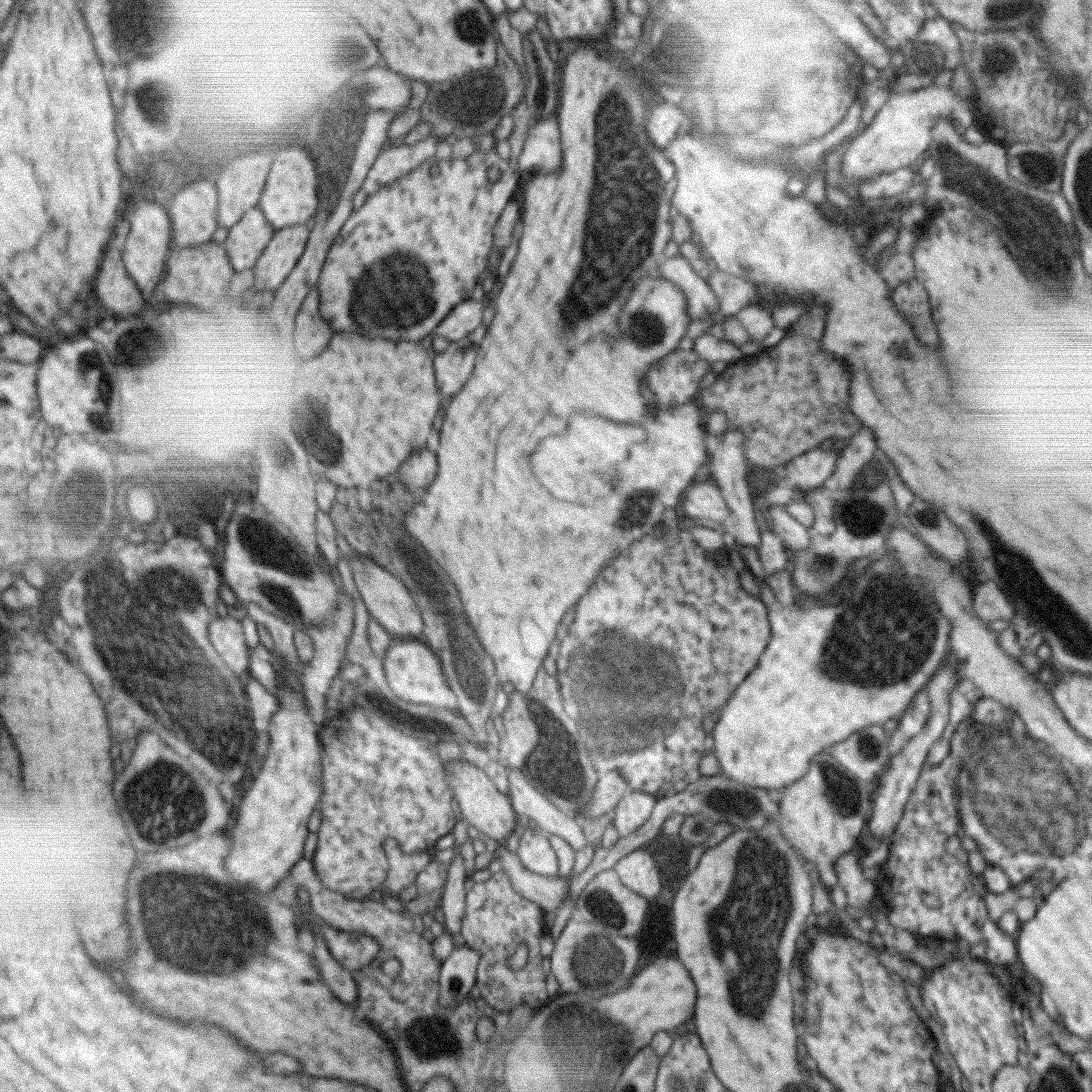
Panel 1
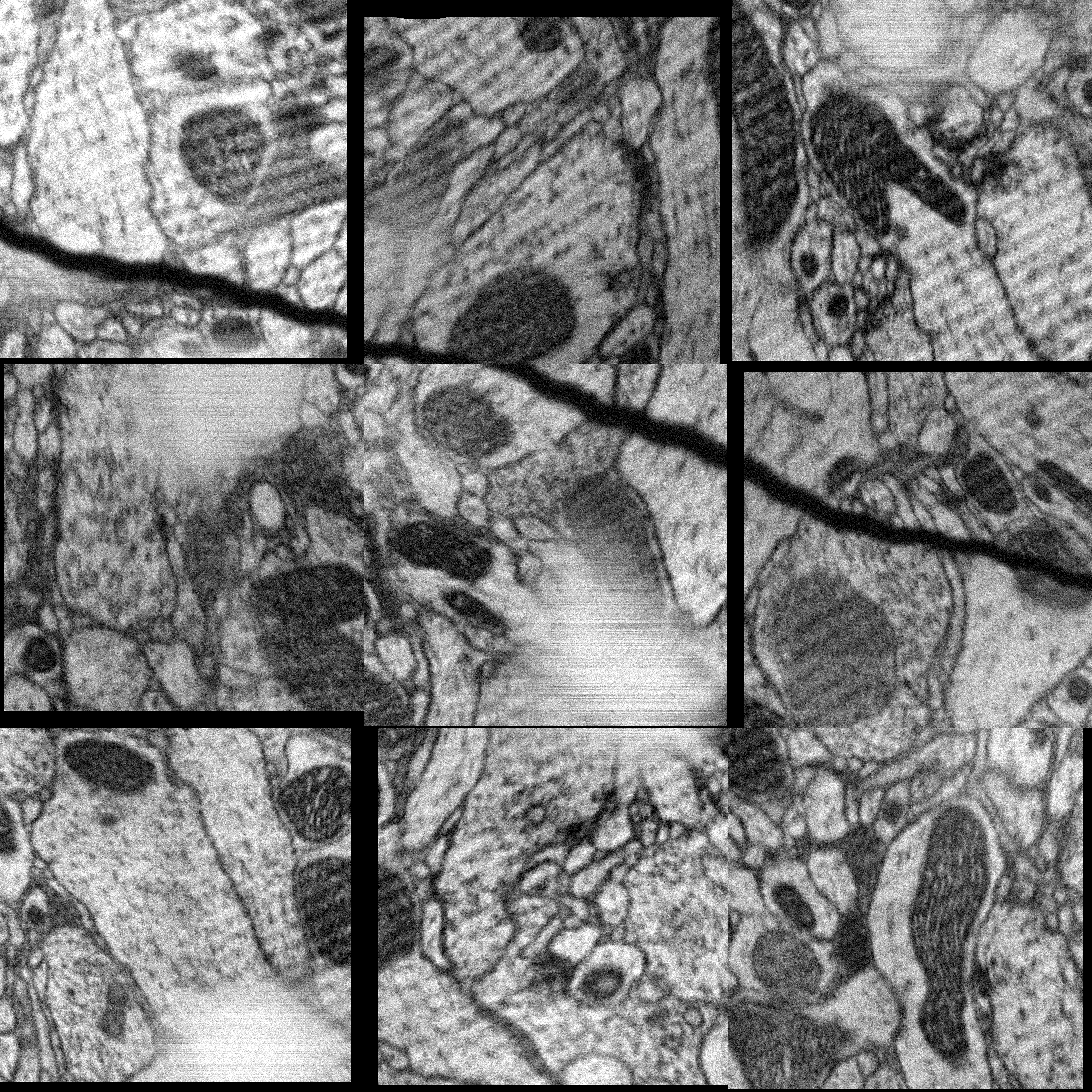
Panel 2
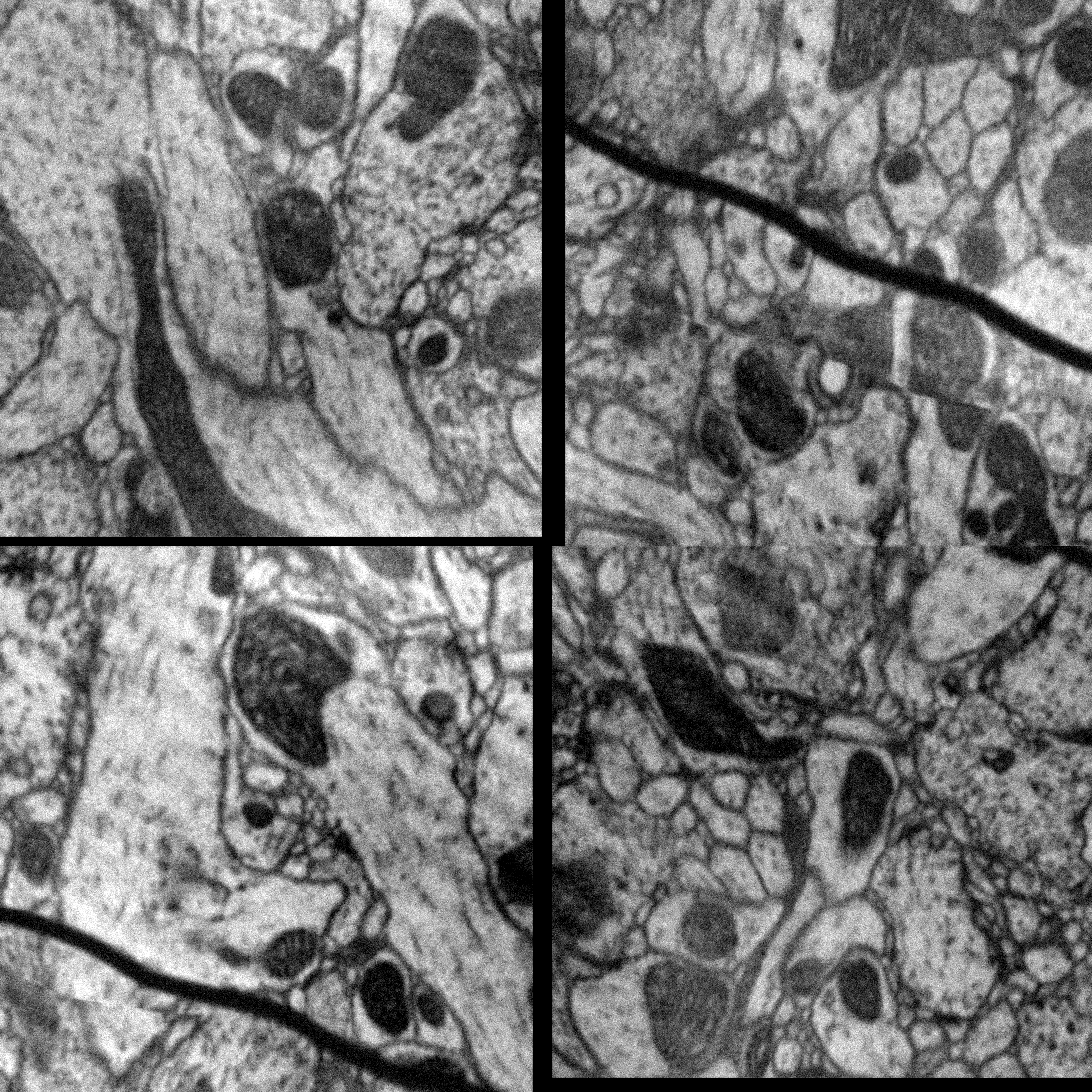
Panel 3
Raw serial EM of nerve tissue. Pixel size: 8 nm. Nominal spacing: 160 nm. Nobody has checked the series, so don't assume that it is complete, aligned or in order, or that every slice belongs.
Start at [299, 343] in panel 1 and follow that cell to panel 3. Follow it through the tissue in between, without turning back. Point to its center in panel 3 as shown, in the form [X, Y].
[1018, 230]

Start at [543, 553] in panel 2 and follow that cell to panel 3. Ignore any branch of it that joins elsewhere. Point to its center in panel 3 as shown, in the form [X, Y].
[4, 1051]

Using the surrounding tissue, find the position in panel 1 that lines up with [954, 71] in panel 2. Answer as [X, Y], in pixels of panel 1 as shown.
[877, 136]

